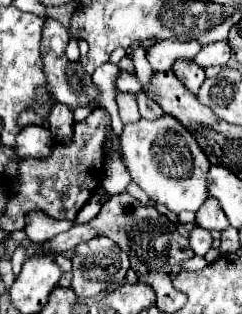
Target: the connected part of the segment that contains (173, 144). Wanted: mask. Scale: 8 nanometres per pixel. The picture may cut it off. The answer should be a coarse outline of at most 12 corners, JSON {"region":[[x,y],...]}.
{"region":[[171,115],[123,133],[131,179],[173,213],[205,203],[209,159]]}

